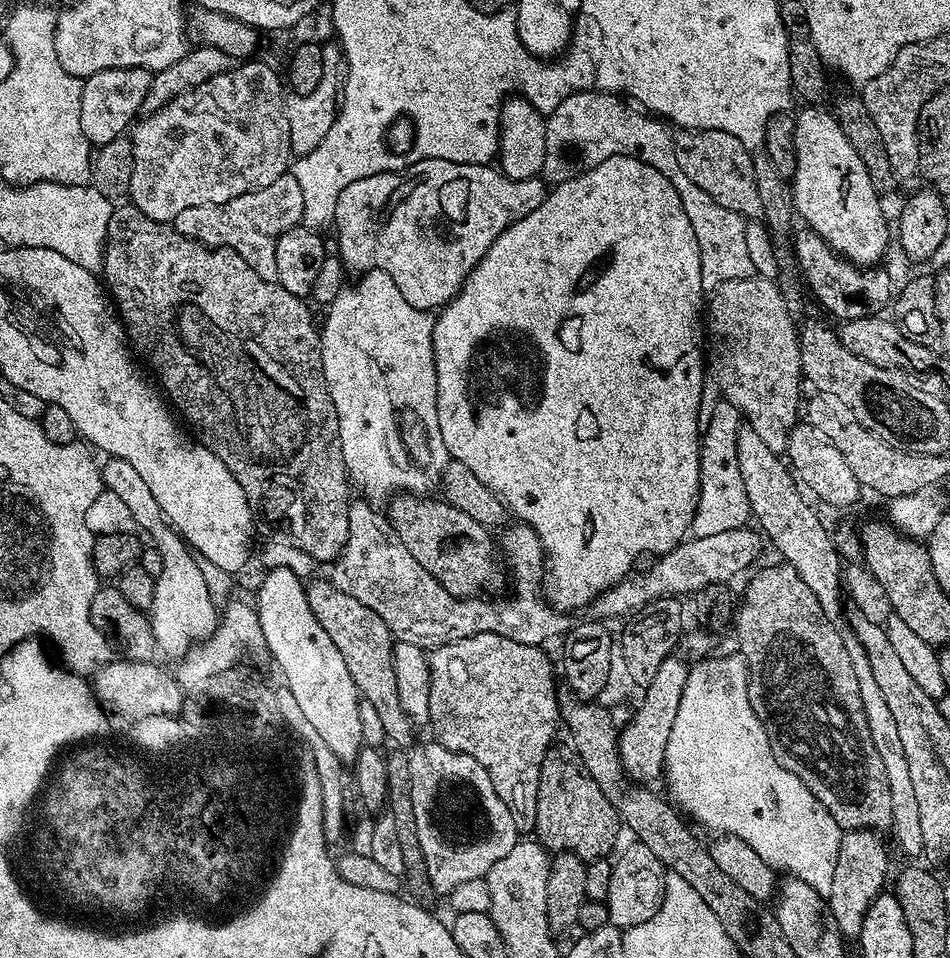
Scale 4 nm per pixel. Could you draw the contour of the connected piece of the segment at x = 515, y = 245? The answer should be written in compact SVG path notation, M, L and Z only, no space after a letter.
M615 156L606 158L606 162L585 167L585 172L577 171L569 180L555 185L545 195L542 206L538 210L530 210L526 218L511 224L490 246L490 250L474 266L474 270L466 278L466 282L460 288L460 293L439 309L435 317L436 325L432 331L434 342L434 354L436 355L436 377L438 378L438 426L442 430L442 442L446 442L446 450L449 457L475 474L480 481L490 490L494 490L504 501L507 511L516 515L517 521L529 524L538 536L544 547L546 556L546 579L542 584L544 599L559 612L573 614L579 610L587 609L592 601L597 600L607 588L613 588L620 580L629 575L637 567L636 559L649 552L652 558L659 558L665 552L674 550L689 535L692 519L696 513L696 503L700 500L700 434L698 426L698 406L702 402L702 386L706 382L706 348L702 343L702 309L706 304L706 281L702 274L702 258L698 250L698 238L694 238L694 226L690 226L690 218L686 218L686 206L682 206L682 198L678 198L678 190L662 174L662 170L654 170L646 162L629 156Z

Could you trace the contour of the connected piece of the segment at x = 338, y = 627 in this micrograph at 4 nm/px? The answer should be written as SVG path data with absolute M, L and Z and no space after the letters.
M331 579L307 581L308 601L310 610L314 610L314 618L322 625L322 630L330 637L330 642L342 654L342 662L346 662L346 670L350 670L350 678L354 678L354 686L360 692L361 701L372 707L380 728L388 740L396 743L400 750L408 750L413 747L412 731L414 725L412 719L402 710L402 702L398 698L398 678L394 674L394 662L392 661L392 646L394 637L391 630L370 610L370 606L362 606L358 598L350 598L350 594L342 594L338 586L332 584Z

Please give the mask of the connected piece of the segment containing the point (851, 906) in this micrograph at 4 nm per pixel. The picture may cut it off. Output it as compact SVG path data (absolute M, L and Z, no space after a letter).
M848 830L840 837L838 862L834 862L834 882L830 894L826 897L834 922L845 938L859 937L866 910L876 901L876 897L885 891L884 879L888 876L888 852L872 830Z

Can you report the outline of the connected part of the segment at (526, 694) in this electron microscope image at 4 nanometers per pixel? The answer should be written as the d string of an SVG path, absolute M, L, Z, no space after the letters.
M483 632L482 634L474 634L465 640L455 640L449 644L444 644L441 648L435 649L428 657L428 665L432 673L430 674L430 718L428 724L434 735L435 743L446 746L455 752L468 754L470 758L474 758L474 762L482 762L482 766L486 770L486 774L490 774L490 782L494 782L494 790L498 790L498 798L502 798L502 802L506 802L506 810L510 810L510 814L514 818L514 826L517 833L532 834L536 830L536 803L538 802L538 778L540 777L540 767L542 766L542 758L546 754L546 750L552 747L556 736L556 724L561 723L560 719L560 702L558 699L558 687L556 688L556 680L558 684L558 676L552 673L552 660L544 653L543 647L535 644L523 644L522 642L514 642L510 638L506 638L502 634L494 634L493 632Z

